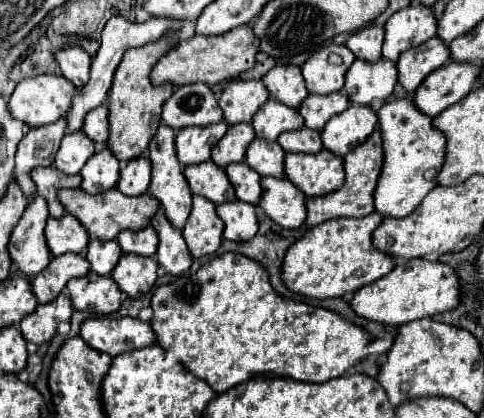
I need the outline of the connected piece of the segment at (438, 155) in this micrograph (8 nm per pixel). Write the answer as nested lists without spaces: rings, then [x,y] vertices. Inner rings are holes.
[[[413,96],[385,102],[377,116],[383,132],[385,164],[375,188],[375,210],[385,216],[403,218],[411,214],[423,202],[425,194],[437,186],[437,176],[445,162],[445,134],[433,126],[431,116],[423,114],[415,106]]]

